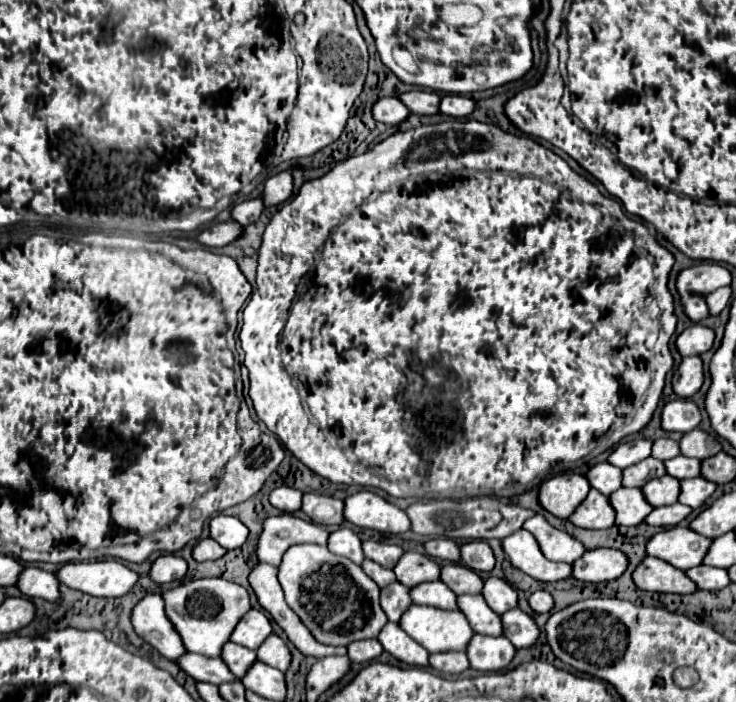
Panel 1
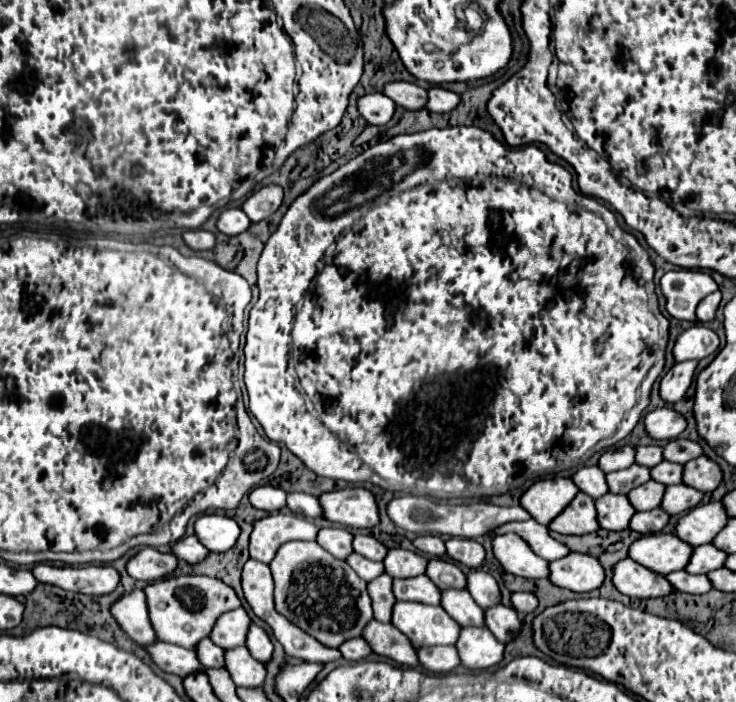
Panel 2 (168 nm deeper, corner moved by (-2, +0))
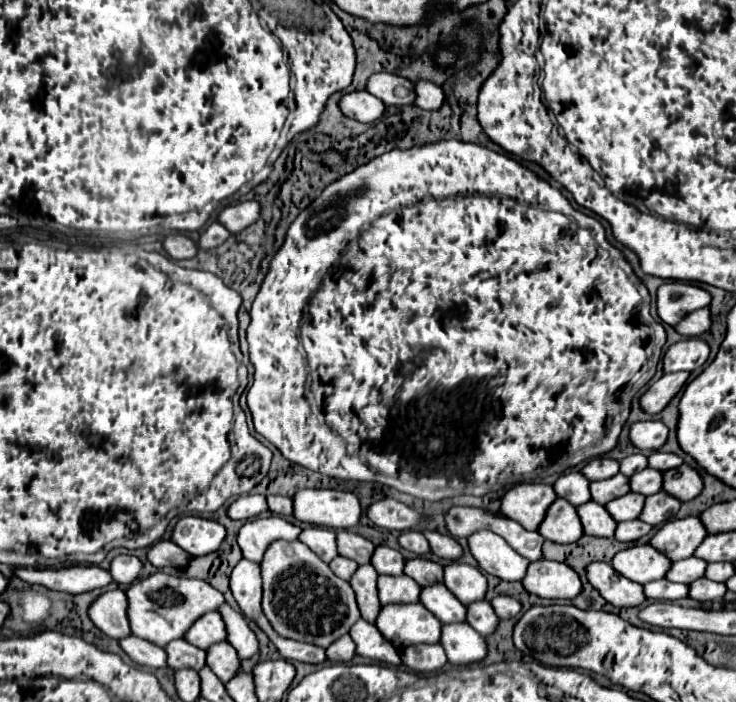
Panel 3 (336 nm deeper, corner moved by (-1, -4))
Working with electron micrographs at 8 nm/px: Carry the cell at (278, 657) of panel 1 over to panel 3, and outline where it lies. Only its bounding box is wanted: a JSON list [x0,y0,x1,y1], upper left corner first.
[219,604,259,660]

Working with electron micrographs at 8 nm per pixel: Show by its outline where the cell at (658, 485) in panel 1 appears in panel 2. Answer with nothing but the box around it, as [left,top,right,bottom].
[626,480,664,512]

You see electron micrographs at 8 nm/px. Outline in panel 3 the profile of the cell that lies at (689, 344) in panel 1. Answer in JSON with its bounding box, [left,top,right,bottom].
[663,338,711,372]

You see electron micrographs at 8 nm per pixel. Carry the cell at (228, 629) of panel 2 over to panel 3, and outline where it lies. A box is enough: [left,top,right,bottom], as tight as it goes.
[185,612,227,650]

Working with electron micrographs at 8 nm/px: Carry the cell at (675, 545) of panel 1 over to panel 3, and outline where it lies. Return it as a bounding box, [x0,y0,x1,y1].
[611,544,671,584]

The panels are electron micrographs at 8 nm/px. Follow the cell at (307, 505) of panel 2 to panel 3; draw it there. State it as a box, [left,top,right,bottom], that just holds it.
[267,496,293,516]

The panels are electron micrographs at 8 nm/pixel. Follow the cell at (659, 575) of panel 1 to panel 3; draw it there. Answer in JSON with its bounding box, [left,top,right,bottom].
[587,562,645,606]

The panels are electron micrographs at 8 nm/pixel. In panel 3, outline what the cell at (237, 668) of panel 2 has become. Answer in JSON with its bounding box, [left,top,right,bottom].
[207,642,241,682]

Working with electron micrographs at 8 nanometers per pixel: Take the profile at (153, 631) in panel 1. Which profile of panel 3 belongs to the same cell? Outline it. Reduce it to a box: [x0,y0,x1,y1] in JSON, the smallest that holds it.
[89,590,131,640]

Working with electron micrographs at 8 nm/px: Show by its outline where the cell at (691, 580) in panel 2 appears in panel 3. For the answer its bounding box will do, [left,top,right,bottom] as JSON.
[643,578,689,600]

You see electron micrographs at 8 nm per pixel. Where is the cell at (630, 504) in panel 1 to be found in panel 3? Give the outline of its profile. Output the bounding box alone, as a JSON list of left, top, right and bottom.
[577,502,615,538]

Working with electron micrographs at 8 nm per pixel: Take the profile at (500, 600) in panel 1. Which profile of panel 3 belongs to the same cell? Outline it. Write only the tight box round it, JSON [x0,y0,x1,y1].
[443,562,487,606]

